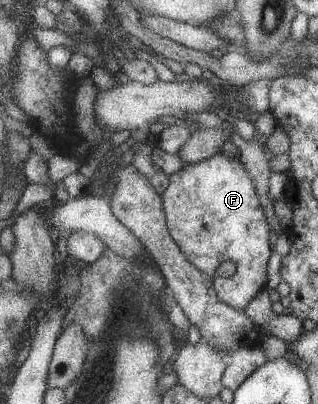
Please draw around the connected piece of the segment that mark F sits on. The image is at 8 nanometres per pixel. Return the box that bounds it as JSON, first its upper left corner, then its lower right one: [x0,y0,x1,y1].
[164,152,275,310]

